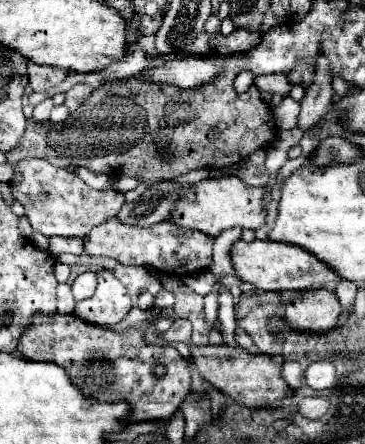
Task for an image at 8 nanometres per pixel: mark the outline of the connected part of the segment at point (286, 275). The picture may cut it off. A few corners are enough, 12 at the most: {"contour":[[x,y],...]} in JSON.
{"contour":[[254,239],[230,249],[238,279],[260,291],[342,279],[300,247]]}

